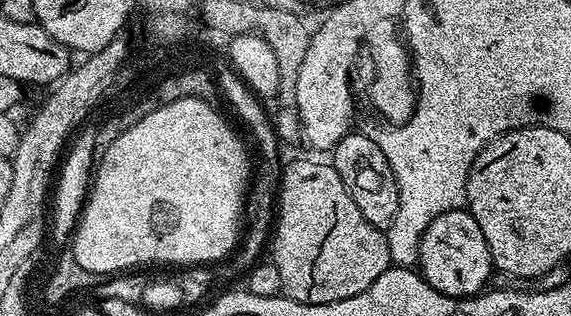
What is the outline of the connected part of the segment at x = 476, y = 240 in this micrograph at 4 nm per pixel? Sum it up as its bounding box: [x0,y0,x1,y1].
[417,210,493,298]

